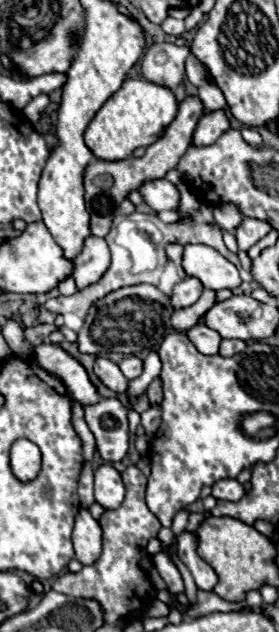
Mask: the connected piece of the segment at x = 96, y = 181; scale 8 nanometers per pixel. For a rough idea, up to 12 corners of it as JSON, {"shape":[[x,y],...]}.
{"shape":[[186,95],[176,119],[140,159],[96,159],[84,173],[92,235],[144,181],[178,165],[204,115]]}

